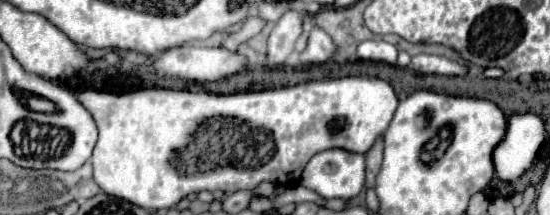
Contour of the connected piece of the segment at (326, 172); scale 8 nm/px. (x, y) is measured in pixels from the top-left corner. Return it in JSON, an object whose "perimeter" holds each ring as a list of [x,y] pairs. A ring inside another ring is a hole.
{"perimeter":[[[343,149],[321,151],[307,163],[299,183],[325,199],[353,199],[365,185],[365,157]]]}

